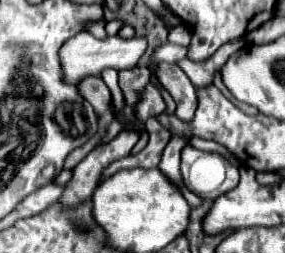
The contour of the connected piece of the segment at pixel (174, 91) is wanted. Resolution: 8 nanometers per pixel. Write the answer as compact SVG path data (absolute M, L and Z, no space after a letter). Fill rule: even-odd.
M165 62L157 64L155 74L161 80L161 84L169 90L169 94L173 96L173 100L177 104L175 114L181 120L193 118L193 114L197 110L197 90L191 84L191 80L187 78L187 74L177 64L171 66L171 64L165 64Z

